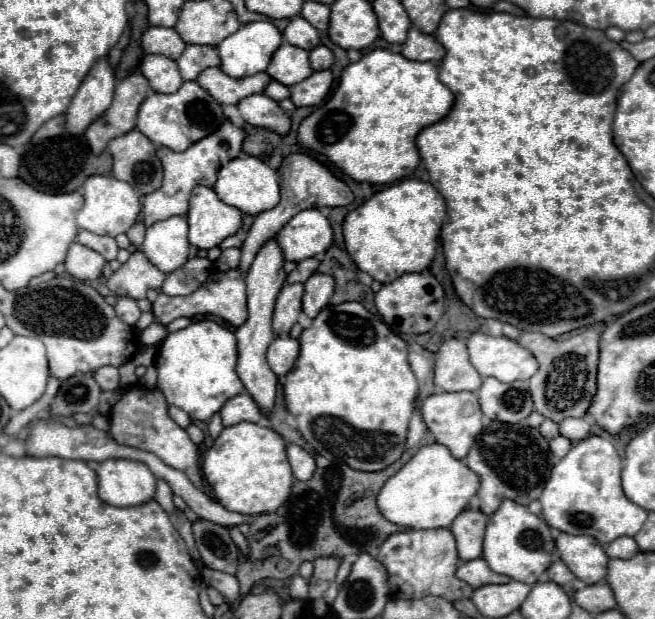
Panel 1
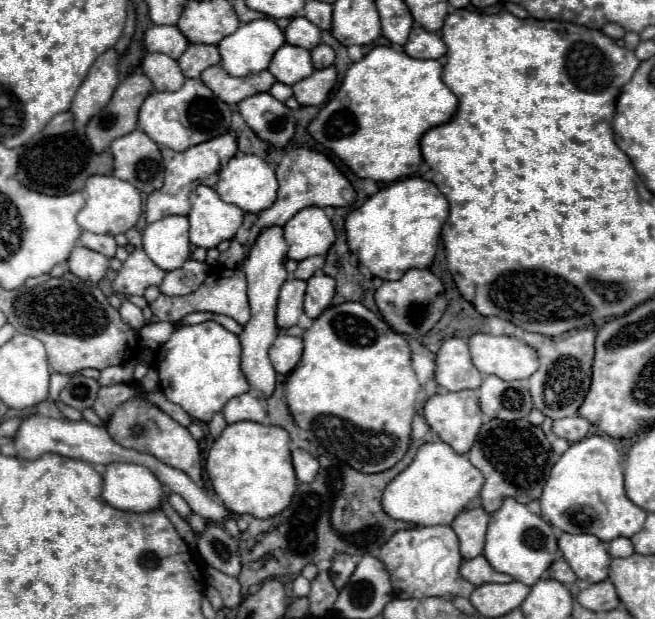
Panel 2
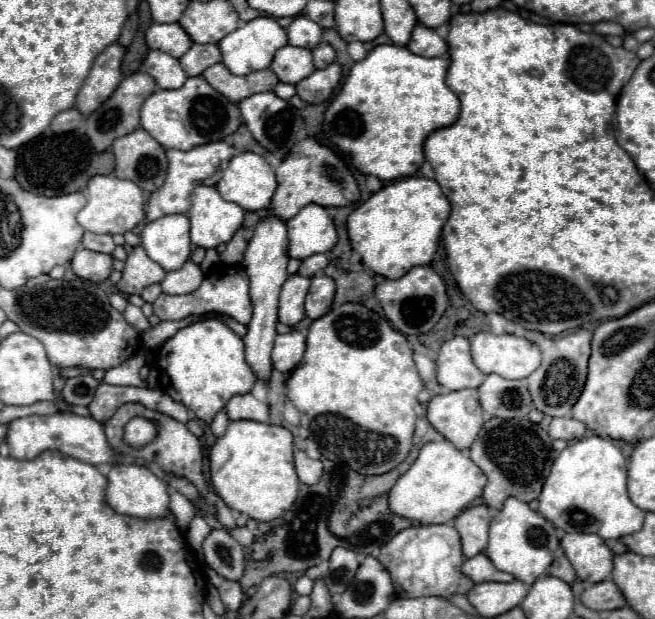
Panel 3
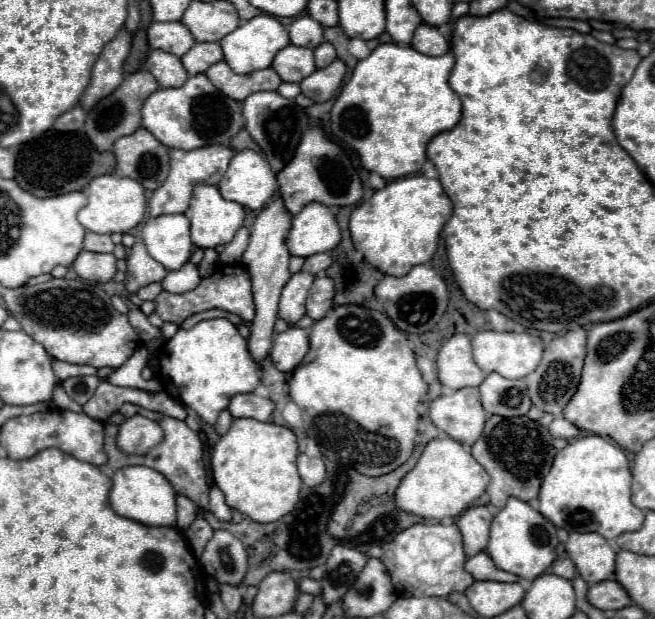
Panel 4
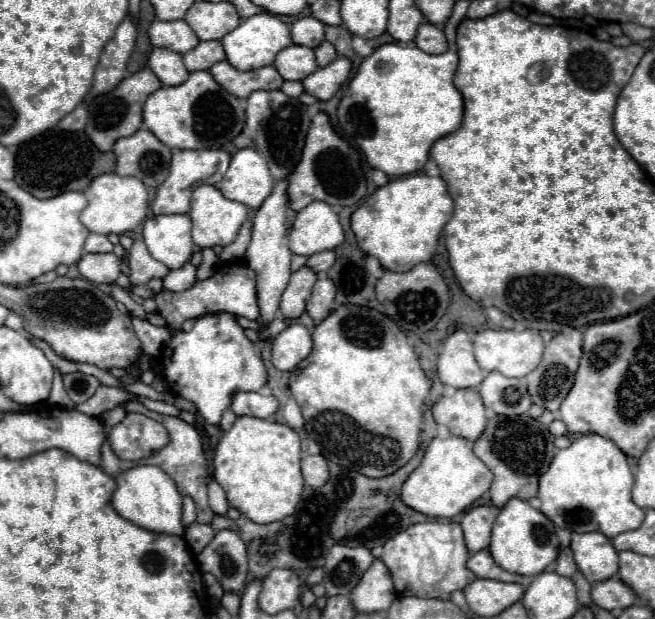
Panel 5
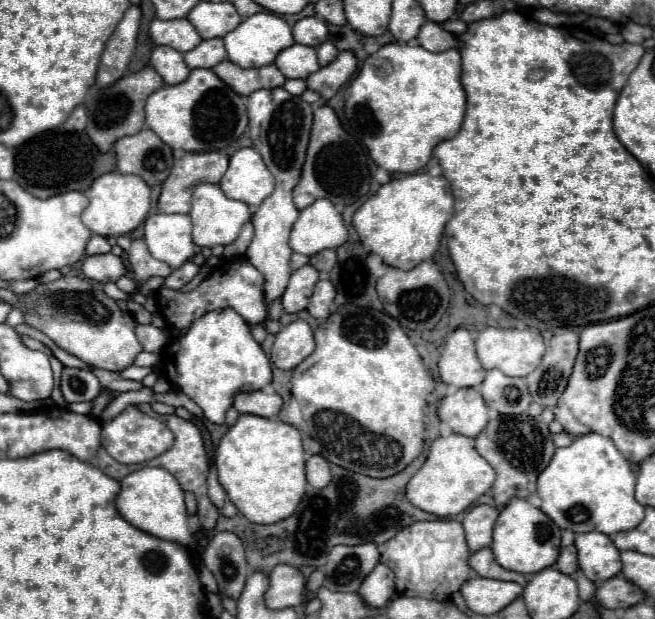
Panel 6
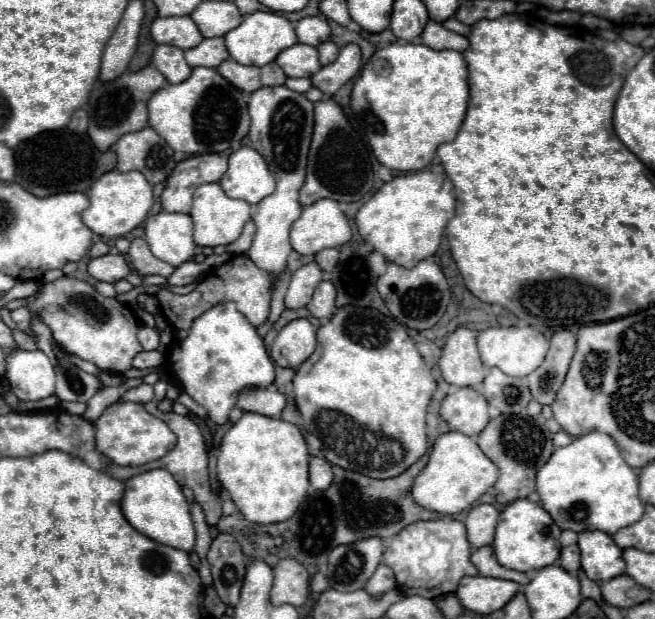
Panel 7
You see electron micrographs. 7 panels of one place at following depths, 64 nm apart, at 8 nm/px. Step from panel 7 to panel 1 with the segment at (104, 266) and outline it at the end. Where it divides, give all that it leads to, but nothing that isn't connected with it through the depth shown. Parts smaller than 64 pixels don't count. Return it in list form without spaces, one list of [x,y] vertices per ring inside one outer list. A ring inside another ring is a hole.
[[[72,244],[68,250],[68,256],[66,256],[66,262],[64,262],[66,272],[84,282],[96,280],[102,274],[104,264],[106,264],[106,260],[98,252],[90,250],[82,244]]]

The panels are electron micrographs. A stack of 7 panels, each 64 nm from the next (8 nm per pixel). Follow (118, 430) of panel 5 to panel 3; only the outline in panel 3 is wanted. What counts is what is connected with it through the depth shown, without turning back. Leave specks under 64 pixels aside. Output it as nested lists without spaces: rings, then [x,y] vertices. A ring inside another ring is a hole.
[[[132,418],[124,426],[124,442],[132,448],[142,448],[142,446],[150,444],[156,436],[158,436],[158,432],[156,432],[154,422],[150,422],[146,418]]]

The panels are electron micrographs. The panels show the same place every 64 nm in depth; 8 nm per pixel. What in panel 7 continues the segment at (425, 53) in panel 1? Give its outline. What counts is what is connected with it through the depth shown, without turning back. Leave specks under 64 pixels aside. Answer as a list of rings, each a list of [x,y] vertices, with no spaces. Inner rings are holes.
[[[432,20],[426,24],[426,28],[424,28],[424,32],[422,32],[420,38],[432,50],[450,48],[450,50],[464,52],[470,46],[470,42],[468,42],[466,36],[460,36],[460,34],[456,34],[452,30],[446,30],[442,24],[432,22]]]

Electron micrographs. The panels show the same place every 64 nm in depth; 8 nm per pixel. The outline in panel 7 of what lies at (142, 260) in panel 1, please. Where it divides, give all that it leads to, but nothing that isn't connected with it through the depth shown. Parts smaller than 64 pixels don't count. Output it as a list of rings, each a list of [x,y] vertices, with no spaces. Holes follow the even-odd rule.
[[[134,238],[130,244],[130,252],[128,252],[128,260],[134,266],[134,270],[144,278],[150,274],[160,274],[160,276],[170,276],[174,272],[174,266],[170,266],[168,262],[158,260],[144,238]]]

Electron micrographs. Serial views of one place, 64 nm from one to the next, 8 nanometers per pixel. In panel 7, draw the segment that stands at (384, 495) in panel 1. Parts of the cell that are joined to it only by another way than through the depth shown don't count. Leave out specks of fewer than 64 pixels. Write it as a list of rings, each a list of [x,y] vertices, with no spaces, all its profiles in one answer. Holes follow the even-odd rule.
[[[446,432],[432,446],[428,466],[420,472],[412,486],[412,498],[428,510],[440,514],[458,514],[468,510],[498,480],[498,466],[480,450],[476,438],[462,432]]]

